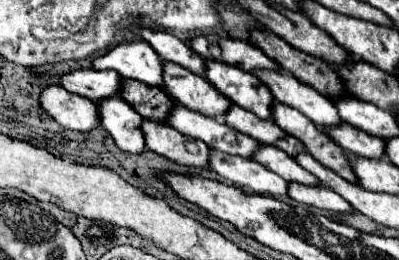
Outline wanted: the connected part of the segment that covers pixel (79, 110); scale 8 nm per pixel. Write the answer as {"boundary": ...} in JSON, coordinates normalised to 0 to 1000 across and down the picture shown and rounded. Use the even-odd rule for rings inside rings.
{"boundary":[[[125,327],[100,365],[105,412],[140,458],[155,488],[226,512],[251,481],[246,412],[216,373],[195,373],[190,358],[170,358],[160,335]]]}

